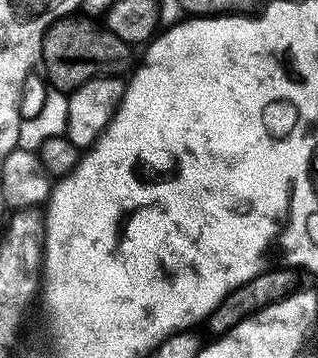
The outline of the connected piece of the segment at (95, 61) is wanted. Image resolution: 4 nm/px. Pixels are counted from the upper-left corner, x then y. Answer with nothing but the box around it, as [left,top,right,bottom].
[42,16,135,92]

